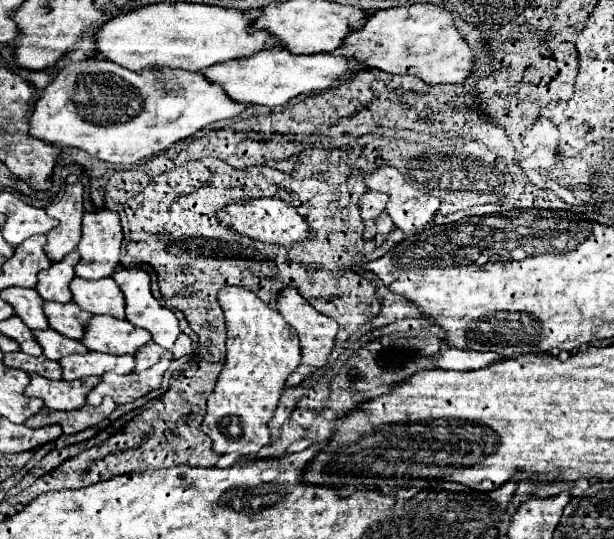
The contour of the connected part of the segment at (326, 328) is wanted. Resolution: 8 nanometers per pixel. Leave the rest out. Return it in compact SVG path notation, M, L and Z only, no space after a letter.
M283 287L279 297L277 297L277 311L283 315L283 319L297 331L299 335L299 343L301 343L301 363L299 367L287 377L287 387L295 387L299 385L307 375L311 375L313 371L321 369L325 363L327 363L327 357L333 349L333 343L335 343L335 335L337 335L337 329L339 325L327 317L327 315L321 315L319 311L315 311L301 295L295 287Z

